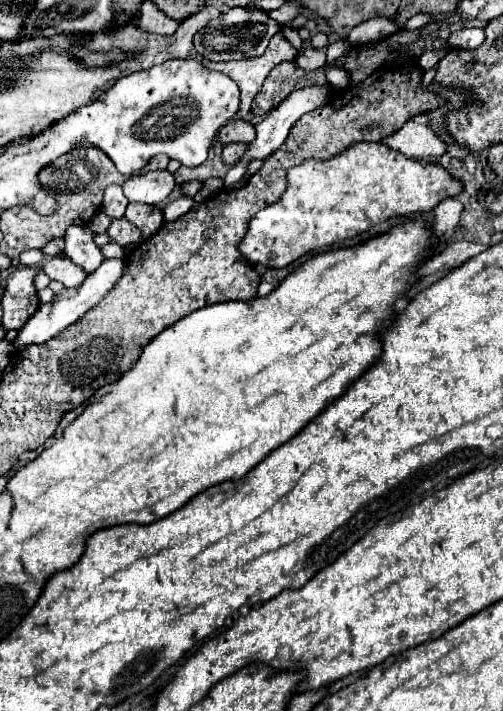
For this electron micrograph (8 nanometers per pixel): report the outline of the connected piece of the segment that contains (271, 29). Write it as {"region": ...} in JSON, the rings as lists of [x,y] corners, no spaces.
{"region":[[[231,8],[229,12],[221,14],[219,18],[211,20],[205,28],[201,28],[193,40],[197,52],[207,58],[207,60],[245,60],[245,58],[257,58],[261,56],[267,46],[271,36],[279,32],[279,24],[271,20],[265,12],[261,10],[245,10],[245,8]]]}

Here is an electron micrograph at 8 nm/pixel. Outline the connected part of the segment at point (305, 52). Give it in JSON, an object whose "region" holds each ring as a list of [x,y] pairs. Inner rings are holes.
{"region":[[[303,48],[297,54],[297,66],[303,70],[317,70],[325,64],[325,52],[317,48]]]}

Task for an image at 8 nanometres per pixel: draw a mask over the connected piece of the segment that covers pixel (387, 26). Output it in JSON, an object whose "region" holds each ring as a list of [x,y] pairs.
{"region":[[[371,18],[367,22],[361,22],[357,28],[351,30],[349,42],[351,44],[369,44],[369,40],[379,40],[381,36],[391,36],[397,32],[397,24],[387,18]]]}

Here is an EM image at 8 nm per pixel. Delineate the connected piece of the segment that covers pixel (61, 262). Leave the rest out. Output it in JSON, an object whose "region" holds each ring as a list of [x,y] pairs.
{"region":[[[59,254],[59,256],[51,258],[51,260],[45,260],[41,266],[42,271],[45,272],[51,280],[62,282],[66,288],[79,288],[79,286],[83,284],[83,280],[87,278],[87,272],[85,272],[81,266],[73,264],[73,262],[71,262],[67,256],[63,256],[63,254]]]}

